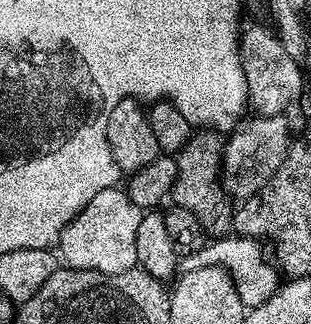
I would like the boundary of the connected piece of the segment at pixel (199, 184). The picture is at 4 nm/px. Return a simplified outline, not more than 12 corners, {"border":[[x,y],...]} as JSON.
{"border":[[198,130],[176,153],[173,203],[207,237],[232,228],[224,144]]}

